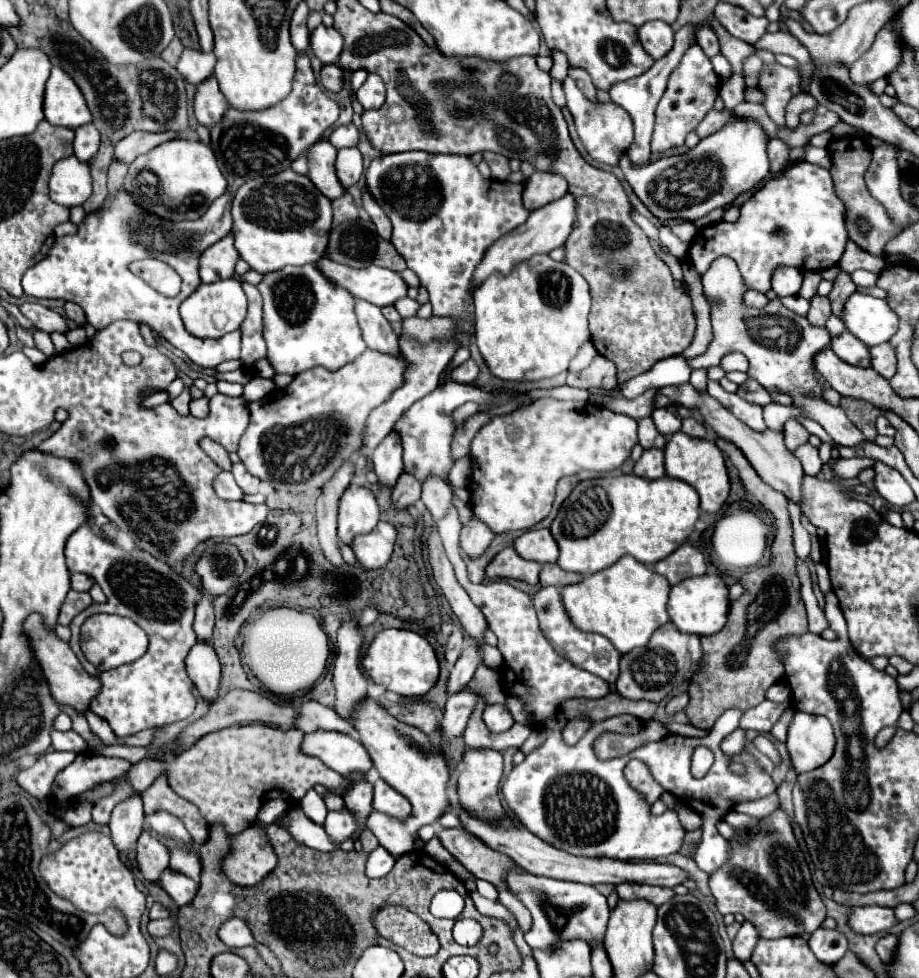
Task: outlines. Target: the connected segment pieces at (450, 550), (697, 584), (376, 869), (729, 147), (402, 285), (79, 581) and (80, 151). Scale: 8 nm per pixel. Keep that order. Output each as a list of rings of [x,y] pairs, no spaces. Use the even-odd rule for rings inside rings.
[[[452,503],[448,513],[438,521],[438,531],[440,531],[442,543],[446,547],[448,559],[454,565],[458,583],[466,589],[466,593],[470,595],[474,605],[480,607],[480,611],[484,613],[490,629],[498,637],[498,649],[504,657],[504,691],[506,691],[506,695],[522,699],[524,711],[528,715],[532,715],[538,725],[546,725],[548,719],[552,715],[556,715],[560,711],[560,705],[568,699],[574,699],[574,697],[584,697],[584,699],[606,697],[606,693],[608,693],[606,681],[602,681],[600,677],[572,665],[570,661],[566,661],[562,655],[558,655],[550,647],[550,643],[546,641],[546,637],[540,631],[538,617],[534,613],[534,605],[532,605],[530,595],[526,595],[524,591],[508,585],[506,581],[490,581],[490,583],[482,583],[482,585],[474,585],[474,583],[468,581],[464,561],[458,553],[460,551],[460,545],[458,545],[460,529],[462,529],[462,523],[460,523],[456,505]],[[514,685],[518,689],[524,689],[524,691],[514,691]]]
[[[702,575],[694,579],[686,579],[680,585],[670,589],[668,599],[668,615],[680,633],[696,633],[696,635],[714,635],[726,623],[728,613],[728,587],[720,575]]]
[[[376,847],[366,863],[366,875],[368,877],[384,877],[392,871],[396,859],[392,853],[388,853],[384,847]]]
[[[732,117],[730,125],[702,139],[686,155],[662,157],[644,167],[636,167],[624,153],[620,169],[638,199],[662,225],[668,225],[672,221],[694,223],[716,207],[728,207],[738,195],[754,189],[768,177],[766,143],[768,137],[758,127],[758,123]]]
[[[322,257],[318,261],[318,267],[336,285],[344,287],[354,297],[362,297],[378,307],[394,305],[398,299],[406,297],[408,293],[406,281],[396,271],[390,271],[384,267],[370,265],[364,269],[356,269],[356,267],[334,263],[328,257]]]
[[[72,573],[70,575],[70,585],[74,591],[90,591],[92,583],[94,583],[92,577],[88,577],[84,573]]]
[[[92,123],[82,125],[82,127],[76,131],[74,155],[76,155],[80,161],[90,161],[90,159],[96,155],[98,145],[100,145],[100,133],[98,133],[98,129],[94,129]]]

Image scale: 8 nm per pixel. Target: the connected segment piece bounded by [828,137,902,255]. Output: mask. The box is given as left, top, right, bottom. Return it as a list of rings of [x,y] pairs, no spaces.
[[[844,137],[844,139],[834,139],[828,145],[828,151],[832,155],[830,173],[832,173],[834,189],[846,205],[846,229],[848,229],[850,239],[864,251],[868,251],[872,255],[882,255],[886,241],[890,241],[890,237],[898,235],[902,231],[902,227],[892,225],[886,209],[868,193],[868,189],[864,185],[864,173],[872,159],[870,145],[860,137]]]

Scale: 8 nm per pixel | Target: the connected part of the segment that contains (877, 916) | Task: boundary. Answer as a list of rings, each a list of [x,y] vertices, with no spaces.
[[[852,907],[848,925],[858,933],[882,933],[898,923],[890,907]]]

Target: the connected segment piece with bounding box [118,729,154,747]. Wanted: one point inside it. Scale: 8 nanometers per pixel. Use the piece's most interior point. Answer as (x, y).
(143, 738)

